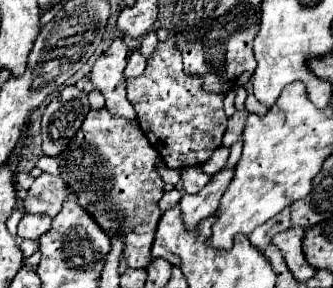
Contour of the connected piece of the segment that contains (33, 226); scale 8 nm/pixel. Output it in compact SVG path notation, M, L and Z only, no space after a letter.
M25 212L19 222L19 236L29 240L39 240L41 234L45 234L51 228L51 218L47 214L29 214Z

